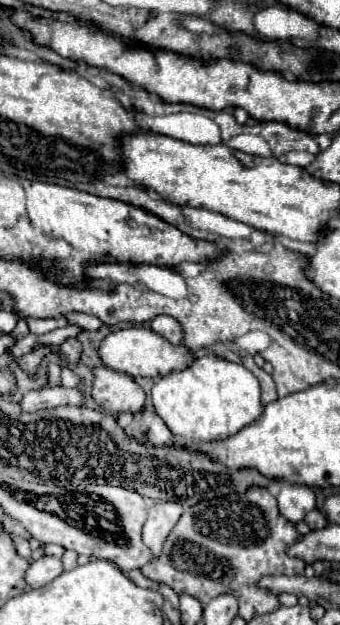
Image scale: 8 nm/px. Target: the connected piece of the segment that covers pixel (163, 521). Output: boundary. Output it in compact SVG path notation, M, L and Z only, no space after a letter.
M155 502L149 510L149 518L143 526L143 542L151 548L155 556L161 554L161 546L171 532L171 528L181 518L183 508L179 502Z

